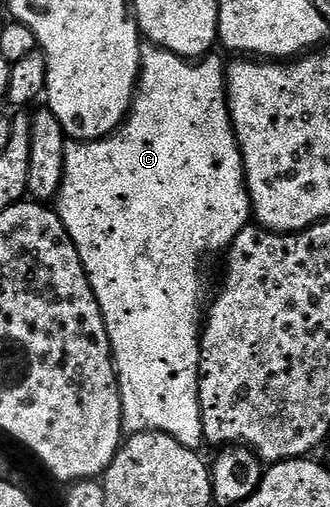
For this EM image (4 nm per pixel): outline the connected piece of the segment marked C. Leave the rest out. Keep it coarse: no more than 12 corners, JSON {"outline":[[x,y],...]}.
{"outline":[[144,45],[57,199],[128,435],[204,445],[203,257],[252,221],[225,62]]}

